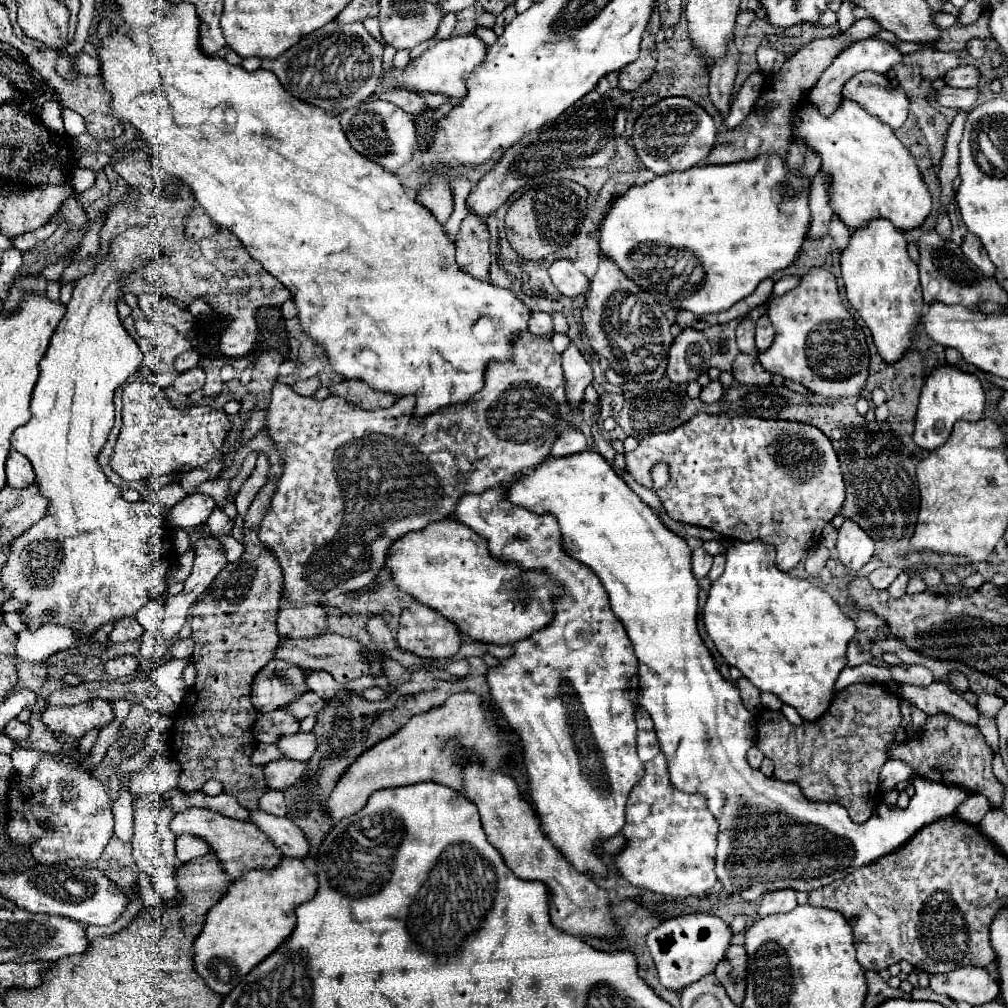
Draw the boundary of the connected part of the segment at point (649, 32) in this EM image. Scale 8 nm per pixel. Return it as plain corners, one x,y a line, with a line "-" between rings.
655,11
651,15
651,21
643,33
643,41
641,41
641,51
639,51
639,59
631,65
627,65
621,73
619,73
619,89
621,91
637,91
655,71
655,63
657,63
657,51
655,51
655,33
661,29
661,19
659,13

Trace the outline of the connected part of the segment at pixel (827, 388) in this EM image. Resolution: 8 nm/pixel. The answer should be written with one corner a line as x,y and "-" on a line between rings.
815,267
801,277
799,287
769,301
769,319
777,337
769,351
759,353
761,365
769,373
789,377
811,393
823,397
859,395
869,375
869,349
863,329
845,309
835,277

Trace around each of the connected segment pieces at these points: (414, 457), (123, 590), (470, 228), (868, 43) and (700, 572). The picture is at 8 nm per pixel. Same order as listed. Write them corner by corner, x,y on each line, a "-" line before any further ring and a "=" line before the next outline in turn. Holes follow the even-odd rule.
529,331
521,333
521,337
517,337
517,343
513,341
513,357
509,361
489,361
489,371
485,373
485,387
479,393
475,393
465,403
455,403
451,407
437,409
435,413
425,415
425,417
415,415
415,397
413,395
397,399
387,409
367,411
367,409
361,409
357,405
349,405
341,397
327,397
327,399
319,401
319,399
303,397
303,395
295,393
291,385
275,383
275,387
271,391
271,403
269,403
267,415
265,415
265,429
267,429
269,439
283,453
283,473
277,479
275,495
271,497
271,505
269,505
265,517
259,525
259,539
263,541
263,547
269,549
281,565
281,571
283,571
283,593
281,595
287,597
289,601
323,605
329,599
333,599
335,595
351,593
351,591
357,591
357,589
369,585
371,581
375,581
377,573
385,567
387,553
397,539
401,539
403,535
407,535
411,531
419,531
419,529
427,527
431,521
441,521
441,519
449,517
455,511
457,501
461,499
463,493
483,493
485,489
499,487
501,483
511,481
513,475
527,471
527,469
533,469
535,465
539,465
539,461
547,459
551,443
565,429
565,425
567,423
575,423
575,425
583,423
581,411
569,409
569,407
571,405
565,401
565,381
563,381
563,369
561,369
561,355
551,347
551,337
533,335
=
133,225
113,239
107,257
95,265
91,275
77,279
67,311
51,337
45,359
39,363
41,373
31,399
33,417
11,437
11,447
31,461
37,471
41,493
49,499
45,517
13,541
13,551
5,571
1,573
3,587
11,589
15,599
27,603
21,613
27,619
29,629
53,621
71,627
79,635
89,635
109,619
129,617
149,603
151,589
167,583
171,561
177,561
171,543
171,529
165,525
165,509
153,501
125,501
121,491
109,483
97,465
97,453
105,445
113,427
113,393
131,373
137,371
143,359
143,353
117,315
121,287
129,273
145,267
145,263
161,257
161,253
163,245
159,235
149,227
-
45,609
51,609
53,617
47,617
=
469,213
457,233
457,263
471,277
489,279
489,231
487,225
473,213
=
863,39
863,41
855,41
855,43
849,43
835,59
833,63
823,71
823,75
819,77
819,81
813,85
813,89
809,89
809,93
805,95
805,101
811,103
813,107
817,107
817,111
821,115
831,115
837,111
839,103
841,103
841,87
845,85
847,79
851,79
855,73
859,71
865,71
865,69
871,69
871,71
877,71
877,73
887,73
889,69
893,69
893,65
897,65
901,61
901,53
887,41
881,41
881,39
=
695,549
693,551
693,561
691,561
691,567
693,567
693,575
697,579
703,579
707,577
709,569
711,569
711,563
713,563
713,557
705,551
705,549

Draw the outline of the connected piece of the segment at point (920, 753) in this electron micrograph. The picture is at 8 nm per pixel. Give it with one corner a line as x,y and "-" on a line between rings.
947,715
929,717
921,737
909,739
903,745
895,743
891,757
909,763
919,777
943,781
947,785
959,785
971,793
981,793
989,799
991,807
1001,807
1003,803
1003,785
991,771
993,751
985,743
985,737
979,733
977,727
965,725

